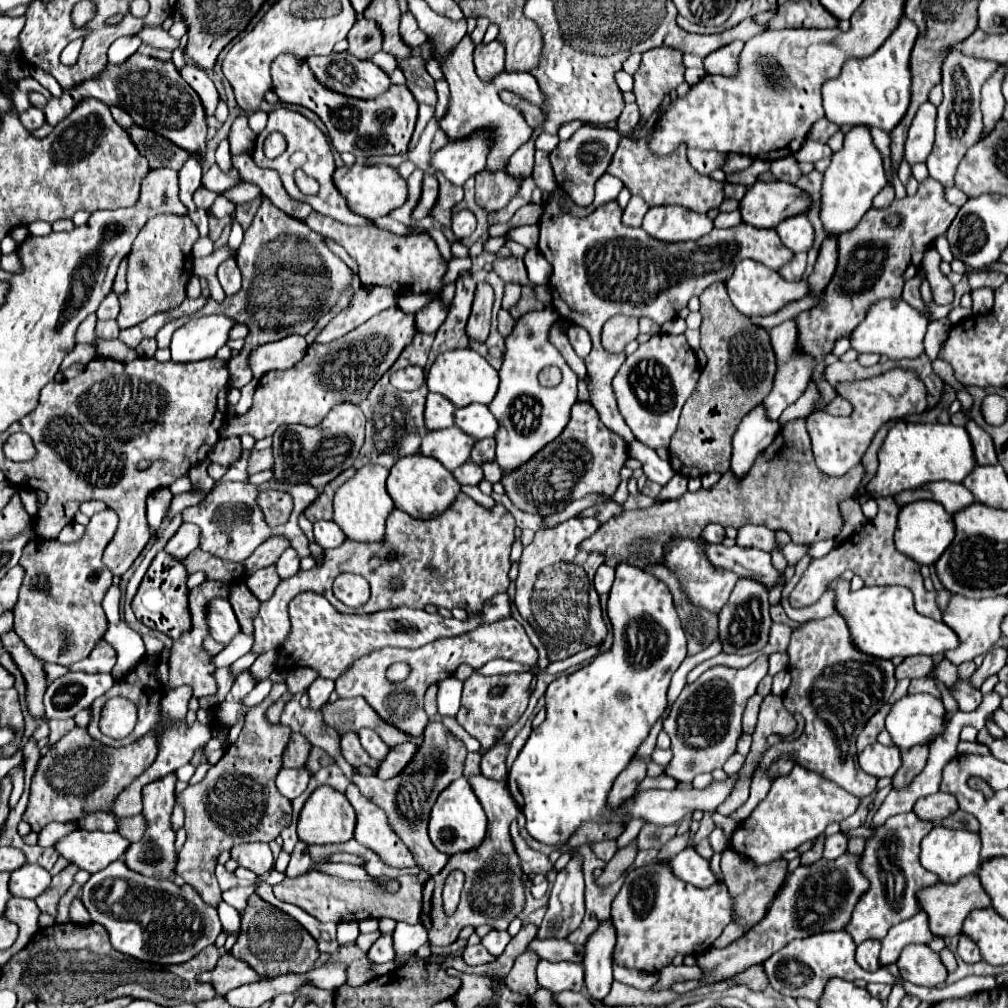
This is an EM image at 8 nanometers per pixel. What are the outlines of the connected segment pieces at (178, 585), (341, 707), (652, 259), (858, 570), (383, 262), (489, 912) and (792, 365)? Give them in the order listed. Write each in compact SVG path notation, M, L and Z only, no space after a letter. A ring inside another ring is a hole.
M159 552L155 556L155 560L151 562L135 598L133 598L133 612L137 616L137 620L145 626L149 626L151 630L163 632L167 634L171 640L179 640L181 634L191 630L191 612L187 608L187 596L189 596L189 588L187 588L187 568L183 568L183 564L179 560L175 560L173 556L169 556L167 552Z
M349 698L349 700L337 700L337 702L329 702L321 708L325 722L335 728L339 734L345 732L359 732L361 728L371 728L375 730L383 742L387 742L389 746L395 744L403 744L403 740L411 740L413 744L421 746L423 742L423 734L421 736L411 736L391 724L387 724L363 698Z
M547 200L539 228L539 250L553 266L549 278L553 308L559 312L563 322L579 324L591 334L593 348L585 358L587 372L591 374L591 404L599 412L603 424L617 436L623 436L627 444L637 438L619 414L611 390L611 380L625 362L625 354L611 354L601 346L603 324L615 314L637 318L647 316L657 320L657 324L663 324L673 320L681 308L687 306L693 294L699 296L715 282L727 282L737 262L753 258L771 270L779 270L783 264L791 262L791 256L795 256L787 246L783 246L775 230L761 230L745 222L727 230L713 228L697 242L663 244L641 228L623 226L621 208L615 200L595 208L585 218L575 218L563 212L557 202Z
M881 496L877 500L877 506L879 506L877 516L873 520L869 520L859 534L853 534L845 542L841 542L827 556L823 556L819 560L811 560L807 572L801 576L801 580L797 582L797 586L793 588L793 592L789 596L793 608L805 608L805 606L815 604L821 598L821 594L825 592L831 578L841 576L845 570L853 570L857 576L863 578L863 582L867 586L893 586L893 584L907 586L915 594L917 612L923 616L929 616L933 620L941 620L941 610L935 604L935 592L925 590L923 578L919 574L919 564L913 562L909 556L903 556L901 552L897 552L897 548L893 544L893 532L897 526L897 514L899 514L901 506L897 504L895 496Z
M311 212L305 222L311 230L333 238L337 244L341 244L347 250L349 256L353 256L353 260L359 264L359 280L363 284L389 286L399 296L413 294L413 292L437 290L441 286L441 276L445 274L447 264L441 260L437 244L429 234L397 236L397 234L381 230L377 226L365 226L365 228L345 226L345 224L331 220L329 216L323 216L319 212Z
M469 776L467 780L469 780L475 796L479 798L479 802L481 802L481 806L483 806L483 810L485 810L485 814L489 818L487 836L485 836L483 844L477 850L451 856L449 862L445 864L445 868L439 874L429 876L429 880L425 882L425 886L423 886L421 924L429 932L431 946L447 946L447 944L455 942L457 940L457 934L465 926L489 924L489 926L493 926L497 930L507 930L509 922L513 918L517 918L519 912L525 908L525 888L523 888L523 882L521 882L523 868L521 868L519 854L515 852L511 834L509 834L511 822L517 820L517 816L519 816L519 806L515 804L515 800L513 800L513 796L511 796L511 792L507 788L507 782L489 780L485 776ZM455 868L461 868L465 872L465 888L461 892L461 902L459 902L453 918L445 916L443 924L425 924L427 898L439 898L441 896L441 884L445 882L447 874L451 870L455 870Z
M787 320L787 322L771 328L769 334L771 334L773 350L777 354L777 374L775 374L773 390L767 396L767 400L763 400L763 406L767 408L767 416L777 420L781 416L781 412L789 404L793 404L807 388L807 382L811 380L811 360L807 360L807 356L799 356L799 330L797 330L795 320Z

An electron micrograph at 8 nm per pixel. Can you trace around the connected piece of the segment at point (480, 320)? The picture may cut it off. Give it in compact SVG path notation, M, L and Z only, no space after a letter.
M479 282L475 290L471 316L467 322L467 334L471 338L485 342L491 324L491 308L493 308L493 288L489 282Z

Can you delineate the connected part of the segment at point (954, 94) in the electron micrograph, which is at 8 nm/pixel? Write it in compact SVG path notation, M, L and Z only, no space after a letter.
M951 52L951 56L947 56L947 60L943 62L941 84L945 98L937 106L937 134L933 150L927 158L929 176L933 180L939 180L943 188L953 186L953 176L957 172L959 162L967 154L967 148L971 148L971 144L977 144L981 140L983 114L979 108L979 94L981 86L991 76L991 72L995 72L997 66L999 64L995 64L993 60L975 60L975 56L959 56L959 52Z

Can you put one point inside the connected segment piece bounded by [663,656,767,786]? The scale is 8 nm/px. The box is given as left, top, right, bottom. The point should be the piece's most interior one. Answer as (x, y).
(704, 725)

